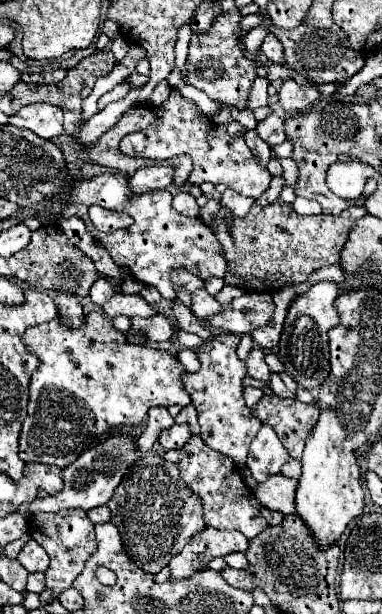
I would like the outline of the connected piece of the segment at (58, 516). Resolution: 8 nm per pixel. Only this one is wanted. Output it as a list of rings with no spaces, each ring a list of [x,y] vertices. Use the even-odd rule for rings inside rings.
[[[65,509],[57,513],[35,513],[29,519],[29,537],[35,539],[47,551],[51,559],[51,565],[45,571],[45,577],[47,577],[47,587],[53,591],[55,597],[59,597],[65,589],[73,585],[73,579],[83,571],[85,561],[97,551],[93,523],[89,521],[83,509]]]

